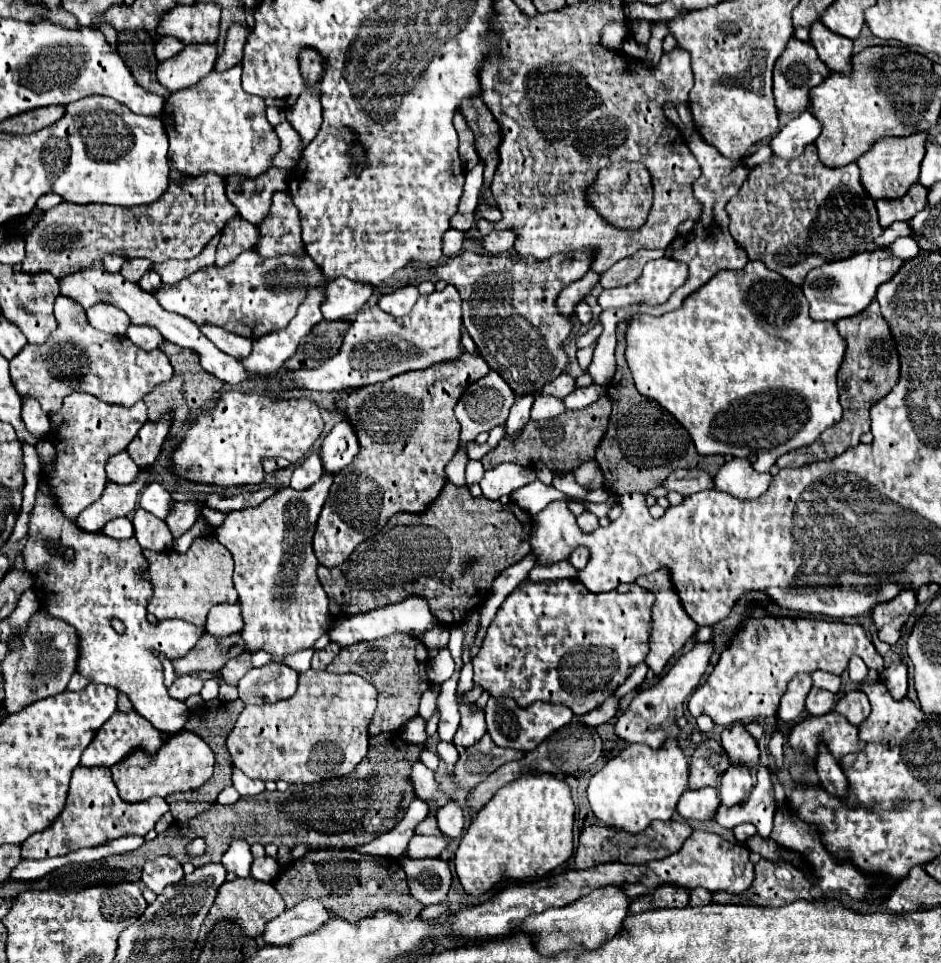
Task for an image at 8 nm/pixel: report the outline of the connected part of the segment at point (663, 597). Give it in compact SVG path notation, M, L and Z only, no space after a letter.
M659 568L649 576L639 576L639 580L635 580L639 586L643 586L645 590L651 590L655 594L655 606L653 606L653 620L651 620L651 636L649 636L649 654L647 654L647 666L659 674L667 660L679 652L683 648L683 644L695 634L697 624L687 616L687 612L683 612L683 604L679 604L679 596L675 596L675 586L671 584L671 576L667 576L667 568Z

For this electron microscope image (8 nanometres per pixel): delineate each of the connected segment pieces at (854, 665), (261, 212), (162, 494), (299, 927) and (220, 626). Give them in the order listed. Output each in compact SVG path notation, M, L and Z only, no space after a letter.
M853 656L851 662L849 662L849 678L855 682L855 684L865 684L865 676L869 672L869 668L865 666L865 662L859 658L859 656Z
M271 168L259 178L227 178L227 198L237 206L241 218L259 226L269 214L271 196L279 190L285 190L289 182L289 170Z
M157 482L147 484L145 490L141 492L141 498L139 498L139 506L153 512L159 518L167 516L167 510L169 510L171 502L173 502L173 498L167 494L165 486L157 484Z
M303 900L297 906L281 912L281 916L267 922L267 930L263 930L261 940L265 944L285 946L299 936L307 936L321 928L329 920L329 912L323 908L319 900Z
M217 604L207 616L207 632L215 638L239 634L243 630L243 616L239 604Z

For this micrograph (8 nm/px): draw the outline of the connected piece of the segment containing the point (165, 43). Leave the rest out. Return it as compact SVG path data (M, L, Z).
M165 36L165 38L159 38L159 40L157 40L157 44L155 44L155 56L163 62L163 60L175 56L175 54L177 54L179 50L183 50L183 48L185 48L185 44L183 44L181 40L175 40L175 38Z

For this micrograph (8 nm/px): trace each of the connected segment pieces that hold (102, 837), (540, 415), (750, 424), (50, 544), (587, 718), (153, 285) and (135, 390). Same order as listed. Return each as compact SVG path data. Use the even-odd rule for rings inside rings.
M77 766L71 776L69 796L67 796L67 804L65 804L63 812L57 816L57 820L51 826L29 836L21 844L21 852L23 852L23 858L43 860L49 856L65 856L65 854L81 850L81 848L95 848L95 846L107 844L109 840L115 840L115 838L127 836L127 834L145 836L149 830L155 828L157 820L167 810L169 810L169 806L163 798L151 798L151 800L145 800L139 804L129 804L129 802L121 800L109 768Z
M539 394L539 396L535 398L533 408L531 408L531 420L541 422L541 420L547 420L547 418L559 416L563 410L565 410L563 400L553 398L553 396L541 396L541 394Z
M747 262L745 268L737 272L717 272L703 288L695 290L691 296L687 296L681 304L681 308L663 314L663 316L631 316L627 332L627 350L625 358L629 364L629 370L635 380L635 388L639 394L653 398L659 402L667 412L671 412L691 434L695 448L699 454L721 454L721 456L737 456L737 458L749 458L755 456L755 470L759 472L769 472L769 468L775 464L775 460L791 452L795 448L809 446L819 438L821 432L825 432L829 426L841 420L841 404L839 404L839 390L837 390L837 370L843 362L843 352L845 352L845 340L839 336L837 328L833 322L815 322L809 318L809 304L801 292L799 286L787 282L785 278L773 270L769 270L763 262Z
M37 490L35 506L29 514L29 532L27 532L27 544L23 548L23 560L27 564L27 572L31 572L35 584L33 590L41 602L41 608L47 616L53 616L57 620L63 620L77 628L79 636L79 660L77 660L77 672L85 676L89 682L95 684L107 684L117 688L119 692L127 694L133 702L135 710L147 718L157 730L161 732L177 732L187 724L187 712L189 708L181 700L171 700L167 686L163 684L163 666L157 660L155 652L161 650L169 660L185 656L195 642L201 638L203 628L187 624L178 619L160 621L153 626L147 620L147 604L153 596L151 580L145 578L147 574L147 558L143 556L143 550L139 548L139 542L135 538L131 540L111 540L109 536L103 536L101 532L83 532L79 526L71 524L55 504L51 504L51 496L43 496L43 492ZM73 548L75 556L71 560L65 558L65 550ZM109 618L121 618L125 624L125 632L117 634L109 626Z
M609 696L599 708L595 708L595 710L583 714L583 716L575 716L575 720L581 722L581 724L585 724L587 728L597 728L597 726L609 722L617 714L617 704L619 702L613 696Z
M151 272L151 274L145 274L145 276L139 280L139 286L141 286L143 290L147 290L147 292L153 292L153 290L157 290L157 288L159 288L159 284L161 284L161 278L159 278L155 272Z
M59 296L55 302L55 318L61 320L59 328L45 344L27 344L9 362L11 382L19 398L35 398L47 416L59 412L63 398L71 392L89 392L107 404L129 408L175 374L167 354L141 350L127 336L111 336L91 328L85 310L65 296Z

